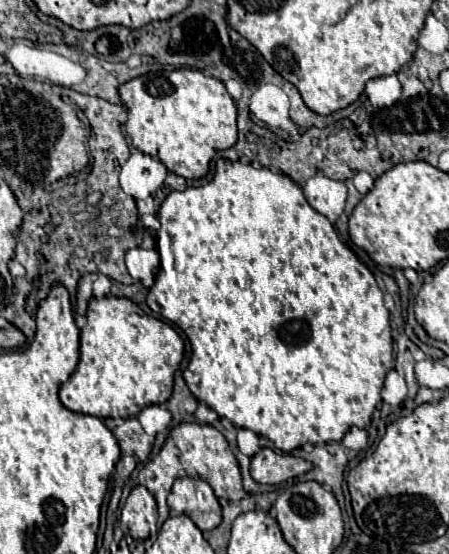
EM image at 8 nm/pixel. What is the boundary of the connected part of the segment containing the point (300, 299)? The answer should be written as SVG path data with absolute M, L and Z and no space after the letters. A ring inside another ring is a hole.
M220 158L218 164L216 164L216 174L214 174L214 178L212 178L208 184L198 186L198 188L186 188L186 190L182 190L182 192L170 192L170 194L166 196L166 200L162 202L157 217L160 222L160 229L156 235L157 251L160 256L160 268L156 275L156 282L154 282L154 286L149 289L147 294L146 303L152 310L158 308L158 312L160 312L168 322L176 324L176 326L188 336L188 340L190 340L190 344L192 344L192 358L190 358L190 364L186 366L186 370L182 372L182 376L184 376L184 380L186 380L190 392L192 392L200 402L208 404L220 418L228 418L234 426L238 426L238 428L248 428L248 430L252 430L252 432L256 432L256 434L268 438L270 442L274 442L276 448L280 448L280 450L284 450L284 452L292 452L294 448L300 448L300 446L304 446L304 444L318 444L318 442L330 442L330 440L340 442L340 440L344 438L344 434L346 434L352 426L366 428L366 426L370 424L370 416L372 416L372 412L376 410L376 406L378 406L378 402L380 402L380 390L382 390L386 372L394 368L394 340L391 334L390 314L388 314L388 310L384 308L384 300L382 300L382 298L384 298L384 292L380 290L380 286L378 286L376 278L372 276L372 272L370 272L362 262L358 262L358 258L354 256L354 252L352 252L350 248L346 248L346 246L342 244L342 240L338 238L338 234L336 234L336 230L332 228L332 224L328 222L328 218L326 218L324 214L316 212L316 210L306 202L306 198L304 198L304 194L302 194L302 188L300 188L298 184L294 184L294 182L292 182L288 176L284 176L284 174L274 174L274 172L270 172L268 168L256 170L256 168L252 168L250 164L242 164L242 162L232 162L232 160L222 160L222 158Z

